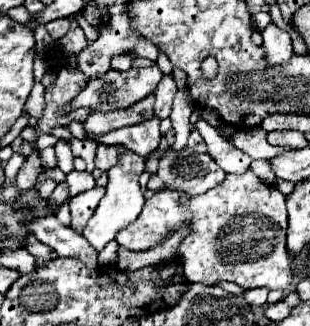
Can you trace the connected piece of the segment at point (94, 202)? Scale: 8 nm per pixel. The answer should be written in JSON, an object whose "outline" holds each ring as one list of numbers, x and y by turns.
{"outline":[[95,185,89,191,83,191,75,197,69,199,69,207,71,207,71,227,75,231,81,233,81,229,87,225,87,221,91,219,95,207,99,205,99,199,105,195,105,187]]}

